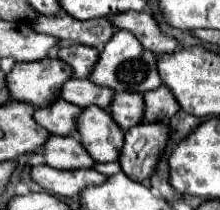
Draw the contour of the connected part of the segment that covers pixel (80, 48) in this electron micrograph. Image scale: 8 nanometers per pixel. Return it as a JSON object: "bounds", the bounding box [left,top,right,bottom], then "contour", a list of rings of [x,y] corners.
{"bounds":[57,45,99,79],"contour":[[[71,45],[71,47],[61,47],[57,51],[57,57],[61,57],[73,67],[73,75],[77,79],[89,79],[89,73],[93,71],[93,65],[97,63],[99,51],[87,45]]]}

